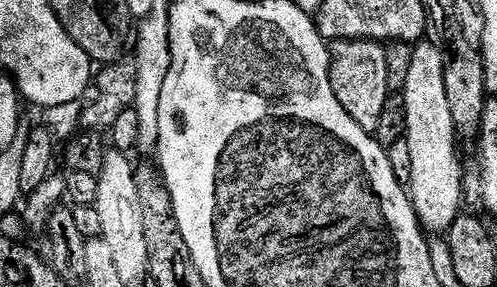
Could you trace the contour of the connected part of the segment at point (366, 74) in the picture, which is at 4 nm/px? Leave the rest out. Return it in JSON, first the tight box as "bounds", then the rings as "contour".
{"bounds":[330,40,391,133],"contour":[[[340,40],[330,54],[330,81],[336,102],[352,114],[352,122],[365,132],[373,133],[380,123],[384,102],[391,96],[388,86],[388,58],[386,49],[377,40]]]}

